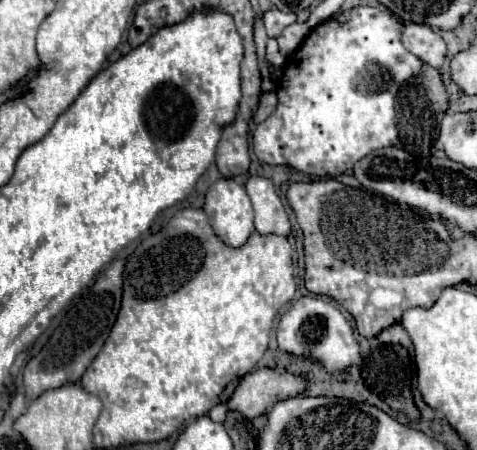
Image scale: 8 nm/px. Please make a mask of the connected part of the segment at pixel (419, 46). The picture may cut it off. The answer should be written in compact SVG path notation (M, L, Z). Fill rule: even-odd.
M408 22L402 28L402 44L416 54L420 60L428 62L434 68L440 68L446 58L446 44L440 34L432 32L426 24Z

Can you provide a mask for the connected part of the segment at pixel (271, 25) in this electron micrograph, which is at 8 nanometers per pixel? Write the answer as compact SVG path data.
M268 10L264 12L264 26L266 26L266 32L270 38L276 38L288 24L296 22L296 14L294 12L280 12L280 10Z

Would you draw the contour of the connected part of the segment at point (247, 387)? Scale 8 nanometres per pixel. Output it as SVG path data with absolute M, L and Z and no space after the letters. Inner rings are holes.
M258 368L240 380L228 400L228 408L240 412L244 418L256 418L262 416L276 400L298 396L304 388L306 382L296 374L278 374L272 368Z

